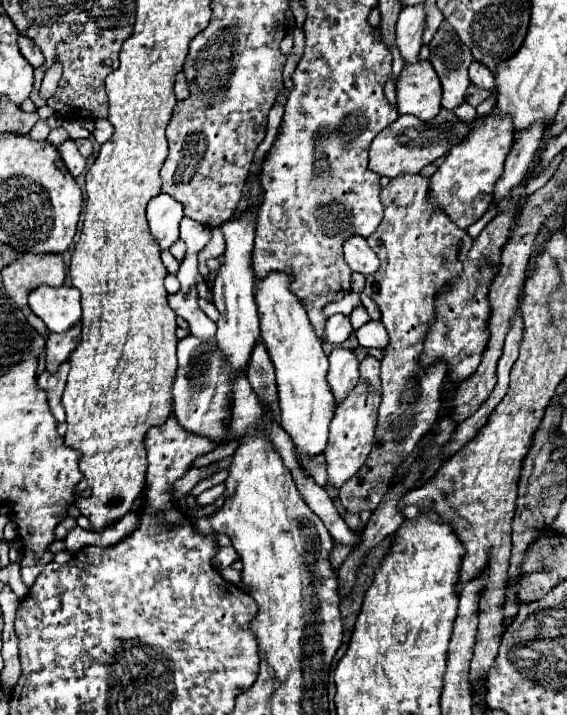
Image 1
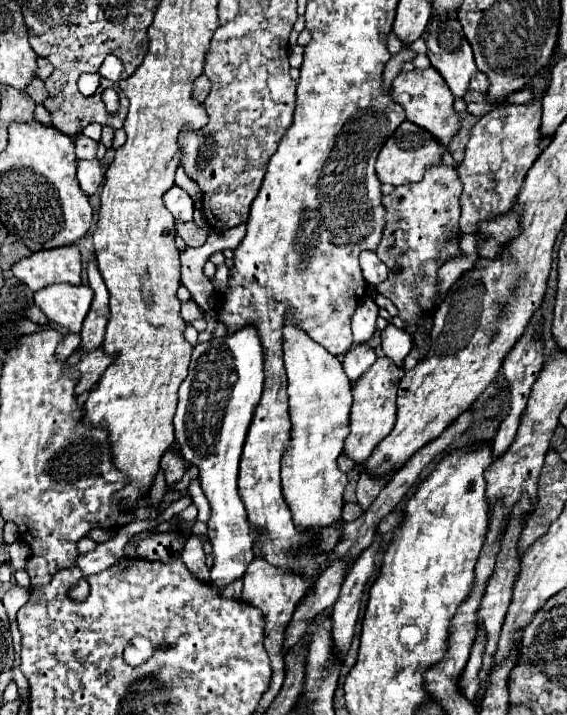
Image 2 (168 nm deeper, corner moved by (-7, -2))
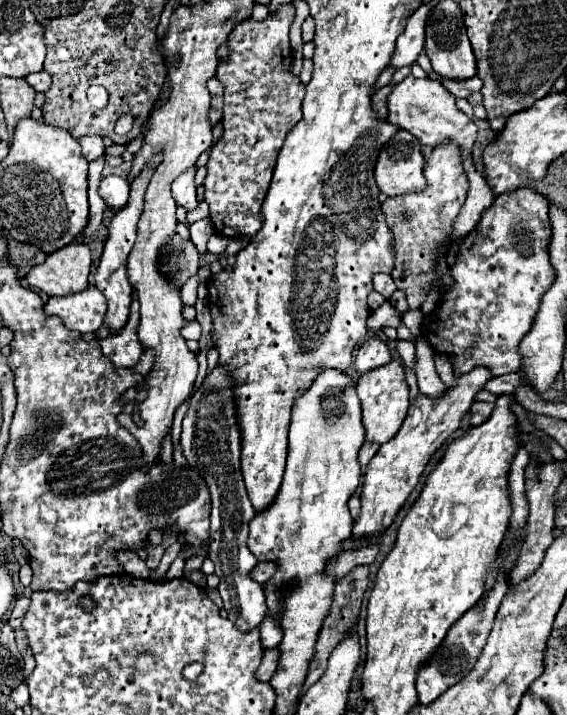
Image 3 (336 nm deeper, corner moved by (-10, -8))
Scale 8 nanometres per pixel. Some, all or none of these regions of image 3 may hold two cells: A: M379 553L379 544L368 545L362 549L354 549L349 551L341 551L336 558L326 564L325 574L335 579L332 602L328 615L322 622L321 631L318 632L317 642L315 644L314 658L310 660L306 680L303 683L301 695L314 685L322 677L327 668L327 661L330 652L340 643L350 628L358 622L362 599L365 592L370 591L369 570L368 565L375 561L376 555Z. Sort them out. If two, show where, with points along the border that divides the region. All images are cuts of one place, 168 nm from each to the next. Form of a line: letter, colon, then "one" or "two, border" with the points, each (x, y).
A: two, border (367, 566), (365, 564), (354, 566), (346, 574), (335, 580)

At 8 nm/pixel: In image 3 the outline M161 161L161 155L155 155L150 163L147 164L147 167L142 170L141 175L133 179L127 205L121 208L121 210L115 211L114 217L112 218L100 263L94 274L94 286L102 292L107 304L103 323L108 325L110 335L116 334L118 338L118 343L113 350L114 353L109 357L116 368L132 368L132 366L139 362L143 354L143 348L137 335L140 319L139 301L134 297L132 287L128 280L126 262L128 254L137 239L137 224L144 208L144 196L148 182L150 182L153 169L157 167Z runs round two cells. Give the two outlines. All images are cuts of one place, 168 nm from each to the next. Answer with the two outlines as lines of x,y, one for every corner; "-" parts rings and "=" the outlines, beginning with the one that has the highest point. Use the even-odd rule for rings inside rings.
155,155
150,163
147,164
147,167
142,170
141,175
133,179
127,205
121,208
121,210
115,211
108,229
108,238
106,238
105,241
100,263
95,270
94,286
102,292
102,295
104,295
106,299
107,309
103,323
108,325
110,335
117,334
117,332
126,325
129,317
130,304
133,301
134,294
128,280
126,262
128,254
137,239
137,224
144,208
144,196
148,182
150,182
153,169
157,167
161,161
161,155
=
134,297
130,304
126,325
117,332
118,343
115,345
114,353
109,357
116,368
132,368
139,362
143,354
143,348
137,335
139,319
139,301

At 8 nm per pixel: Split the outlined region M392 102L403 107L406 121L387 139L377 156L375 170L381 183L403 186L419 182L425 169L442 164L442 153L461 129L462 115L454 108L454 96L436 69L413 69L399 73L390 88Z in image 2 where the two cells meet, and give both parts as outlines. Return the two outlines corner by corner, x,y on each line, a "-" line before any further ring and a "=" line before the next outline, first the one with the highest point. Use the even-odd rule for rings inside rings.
429,67
426,70
419,70
416,68
412,71
399,73
390,88
390,96
392,102
403,107
406,120
422,127
443,147
449,148
451,140
461,129
461,119
459,118
462,115
455,111
454,96
452,96
448,85
444,84
443,76
440,76
436,69
=
409,120
403,121
387,139
377,156
375,163
377,178
381,183
390,183
393,186
419,182
424,177
427,167
442,164
441,158
445,149
446,147
443,147
437,139
430,136
428,131

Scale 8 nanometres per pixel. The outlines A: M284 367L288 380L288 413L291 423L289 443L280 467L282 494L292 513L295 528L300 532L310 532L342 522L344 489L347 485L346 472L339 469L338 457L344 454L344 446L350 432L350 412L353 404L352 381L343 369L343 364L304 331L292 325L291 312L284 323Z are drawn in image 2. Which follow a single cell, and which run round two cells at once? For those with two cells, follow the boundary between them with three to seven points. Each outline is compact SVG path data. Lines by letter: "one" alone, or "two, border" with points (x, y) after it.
A: one

